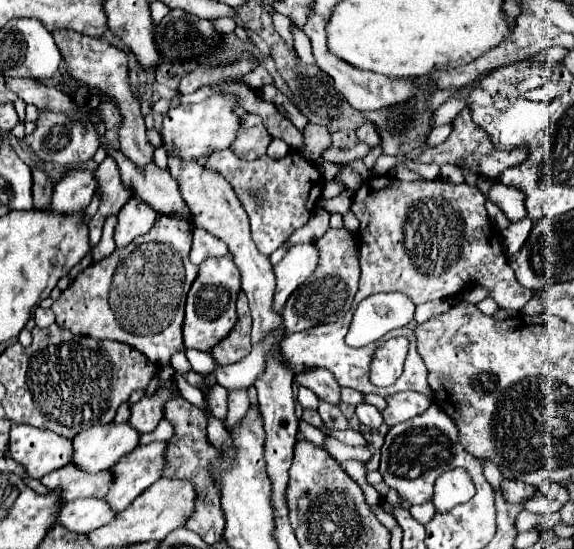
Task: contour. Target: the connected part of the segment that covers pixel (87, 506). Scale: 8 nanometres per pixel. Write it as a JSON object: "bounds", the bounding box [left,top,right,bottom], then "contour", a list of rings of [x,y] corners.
{"bounds":[58,499,114,533],"contour":[[[76,499],[64,503],[58,513],[58,525],[72,533],[90,533],[104,523],[110,523],[114,511],[104,503],[104,499]]]}

